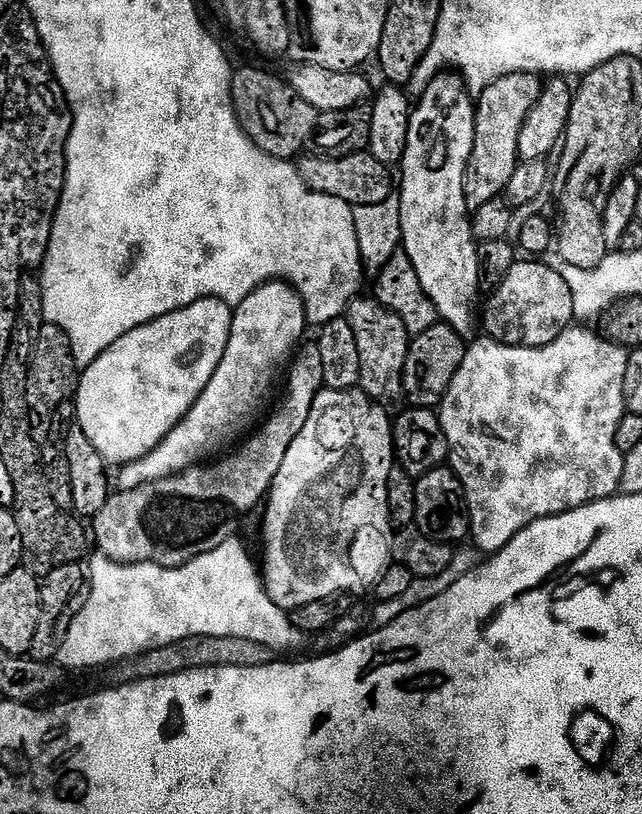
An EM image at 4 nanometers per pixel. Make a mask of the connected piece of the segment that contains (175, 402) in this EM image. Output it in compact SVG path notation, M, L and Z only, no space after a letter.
M193 304L178 310L168 308L168 312L160 312L160 316L148 316L148 320L132 324L132 328L124 328L124 332L120 332L116 340L108 340L108 344L96 352L94 362L83 369L75 400L81 405L82 420L102 452L102 460L109 466L138 458L142 448L159 449L169 432L187 416L196 401L213 387L212 379L228 348L230 352L233 317L216 316L200 328L198 323L193 322L198 316L196 311Z

